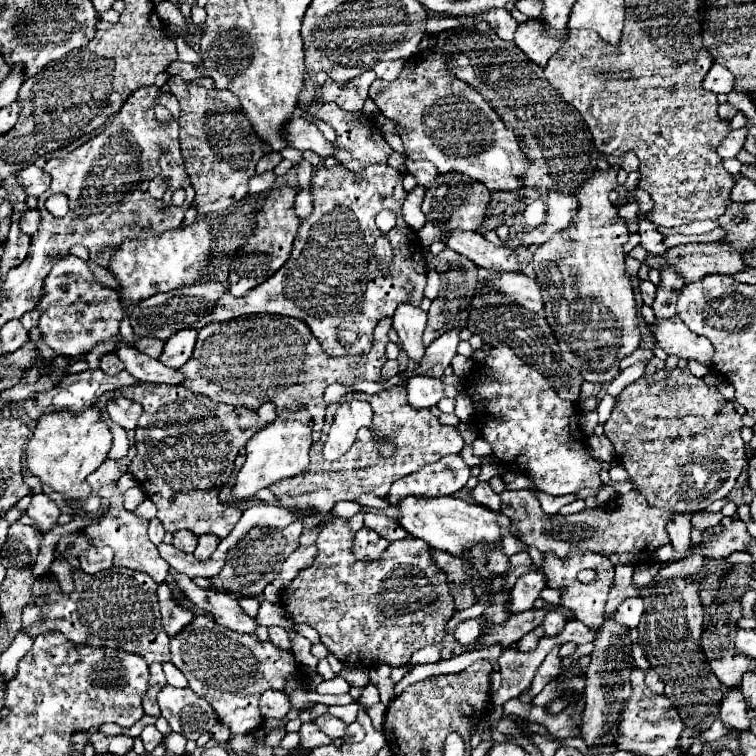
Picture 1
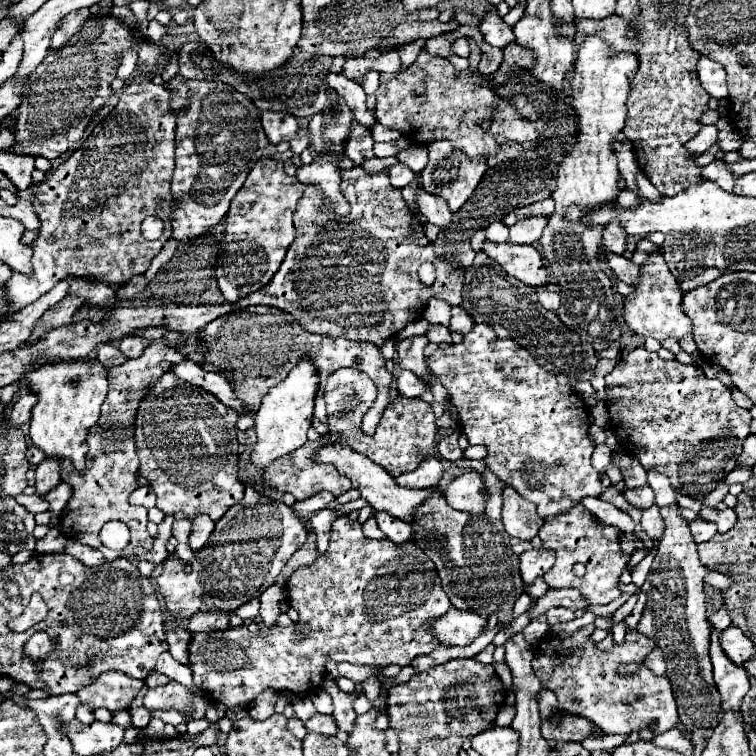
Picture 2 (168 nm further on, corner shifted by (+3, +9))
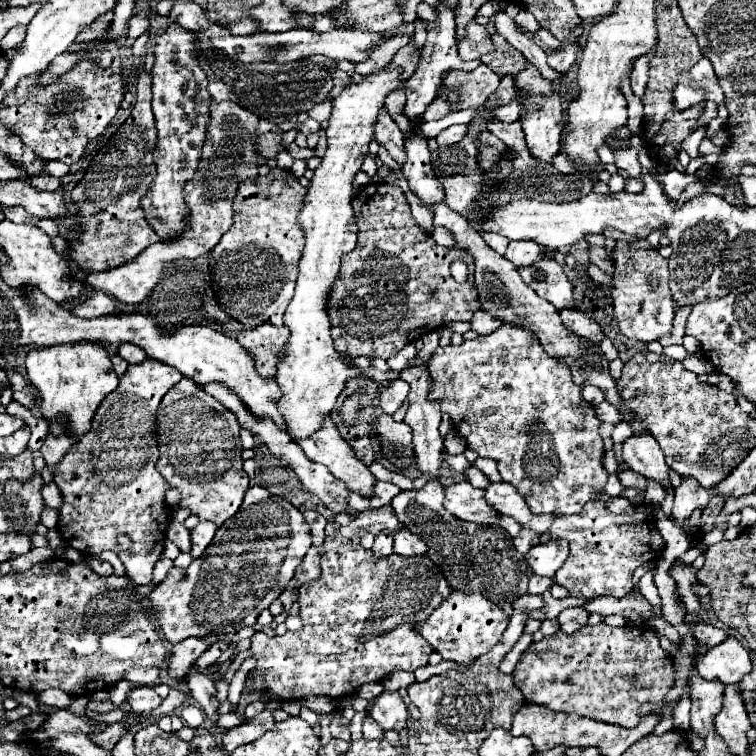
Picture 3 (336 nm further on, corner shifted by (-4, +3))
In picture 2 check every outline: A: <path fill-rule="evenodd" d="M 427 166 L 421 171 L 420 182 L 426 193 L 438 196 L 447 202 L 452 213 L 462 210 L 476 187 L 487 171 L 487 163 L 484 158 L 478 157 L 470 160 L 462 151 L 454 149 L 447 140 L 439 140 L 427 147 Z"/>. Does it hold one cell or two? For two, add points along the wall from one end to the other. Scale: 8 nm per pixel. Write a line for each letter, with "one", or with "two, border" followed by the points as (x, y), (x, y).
A: one

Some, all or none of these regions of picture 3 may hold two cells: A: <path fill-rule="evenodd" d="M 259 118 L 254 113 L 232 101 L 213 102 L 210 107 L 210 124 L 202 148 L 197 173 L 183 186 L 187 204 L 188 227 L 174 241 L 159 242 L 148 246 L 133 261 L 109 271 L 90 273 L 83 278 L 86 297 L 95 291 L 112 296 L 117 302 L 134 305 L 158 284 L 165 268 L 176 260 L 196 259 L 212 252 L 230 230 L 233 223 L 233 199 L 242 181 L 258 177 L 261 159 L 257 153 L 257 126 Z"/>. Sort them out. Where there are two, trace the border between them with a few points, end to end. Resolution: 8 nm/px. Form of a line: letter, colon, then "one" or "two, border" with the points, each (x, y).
A: one

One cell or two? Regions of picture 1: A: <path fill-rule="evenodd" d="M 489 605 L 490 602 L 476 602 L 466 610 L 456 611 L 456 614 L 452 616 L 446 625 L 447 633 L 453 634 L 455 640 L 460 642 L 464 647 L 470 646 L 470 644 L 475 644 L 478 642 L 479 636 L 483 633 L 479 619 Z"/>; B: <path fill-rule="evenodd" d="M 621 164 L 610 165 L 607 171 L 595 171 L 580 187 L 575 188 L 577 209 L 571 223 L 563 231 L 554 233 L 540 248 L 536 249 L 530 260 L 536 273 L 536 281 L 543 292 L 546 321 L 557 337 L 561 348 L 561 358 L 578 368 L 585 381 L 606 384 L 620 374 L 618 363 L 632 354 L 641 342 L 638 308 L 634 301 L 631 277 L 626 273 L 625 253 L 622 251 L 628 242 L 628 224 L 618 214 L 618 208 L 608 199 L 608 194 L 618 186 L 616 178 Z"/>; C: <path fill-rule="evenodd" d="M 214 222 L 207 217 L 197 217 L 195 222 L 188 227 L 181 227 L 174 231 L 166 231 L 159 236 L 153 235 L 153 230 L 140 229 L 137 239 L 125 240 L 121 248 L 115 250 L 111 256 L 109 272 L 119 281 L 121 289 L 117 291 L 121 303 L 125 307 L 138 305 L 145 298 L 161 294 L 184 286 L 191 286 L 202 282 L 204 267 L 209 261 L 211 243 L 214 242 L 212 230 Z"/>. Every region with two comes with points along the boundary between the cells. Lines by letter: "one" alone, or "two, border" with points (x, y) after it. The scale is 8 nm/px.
A: two, border (478, 620), (476, 618), (464, 619), (451, 633)
B: one
C: one

